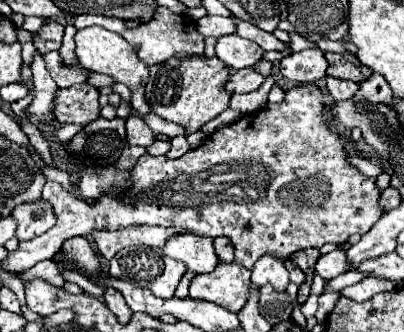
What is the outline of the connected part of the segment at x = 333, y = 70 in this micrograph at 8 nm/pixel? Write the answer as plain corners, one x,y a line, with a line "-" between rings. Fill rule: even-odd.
325,52
325,58
329,62
327,76
359,82
359,80
365,80
371,74
371,70
367,66
363,66
359,60
355,60
355,54
349,54
349,52
343,52
343,54

